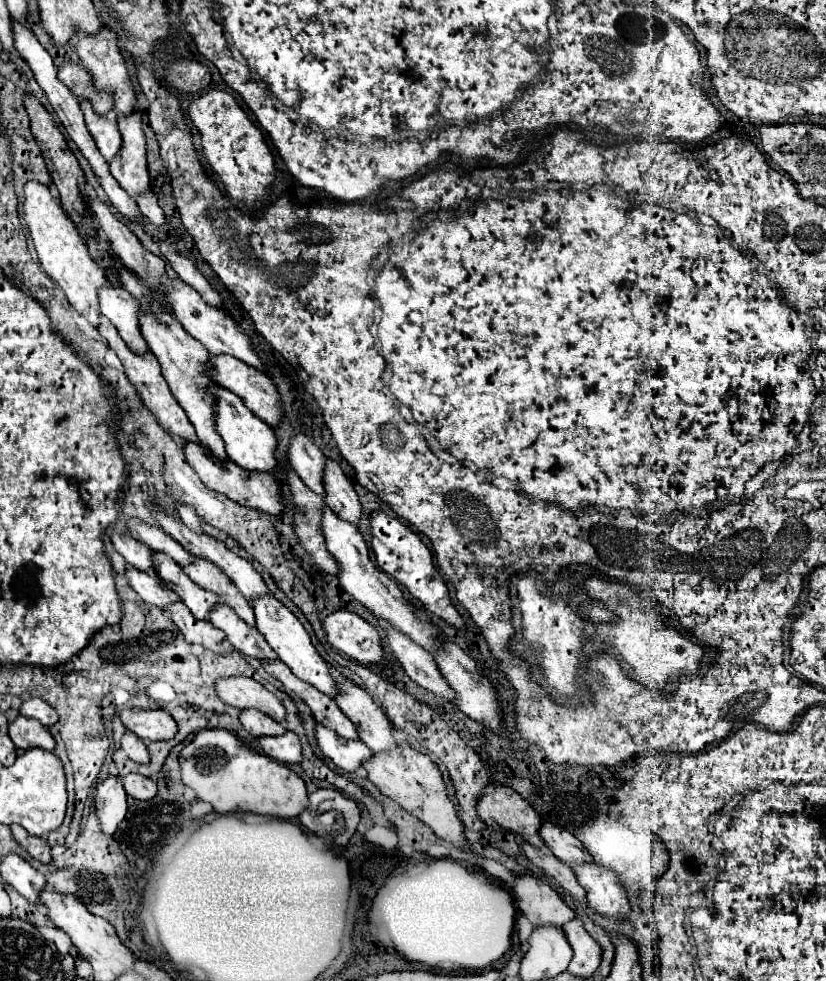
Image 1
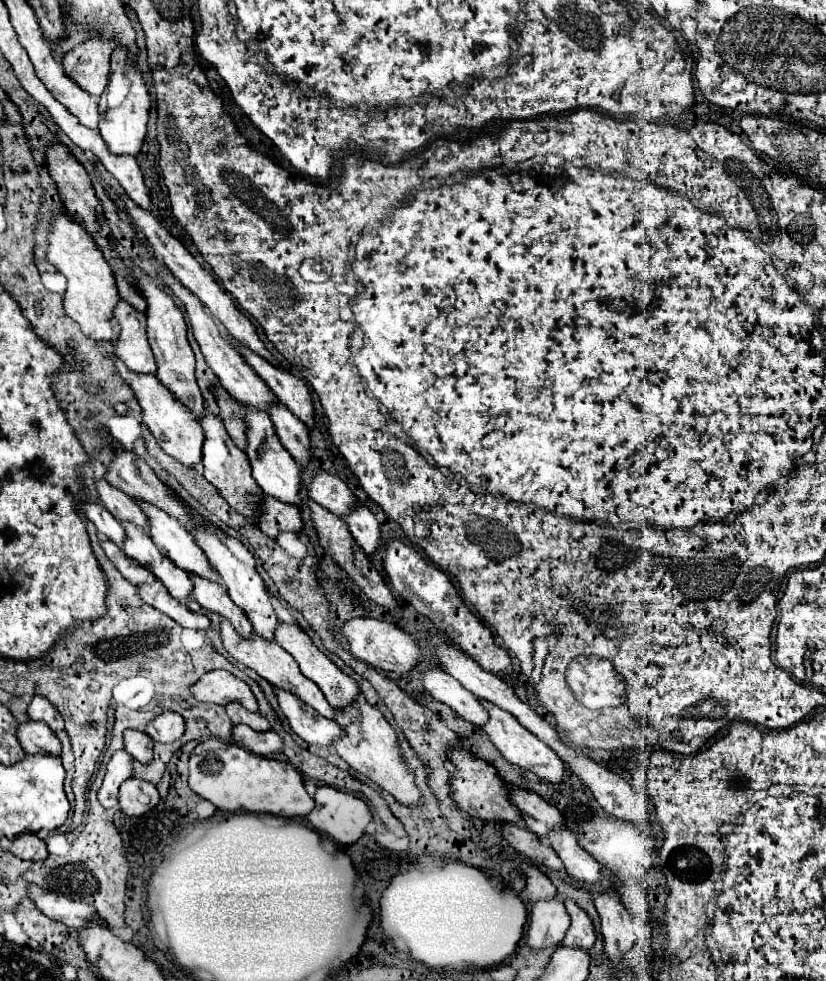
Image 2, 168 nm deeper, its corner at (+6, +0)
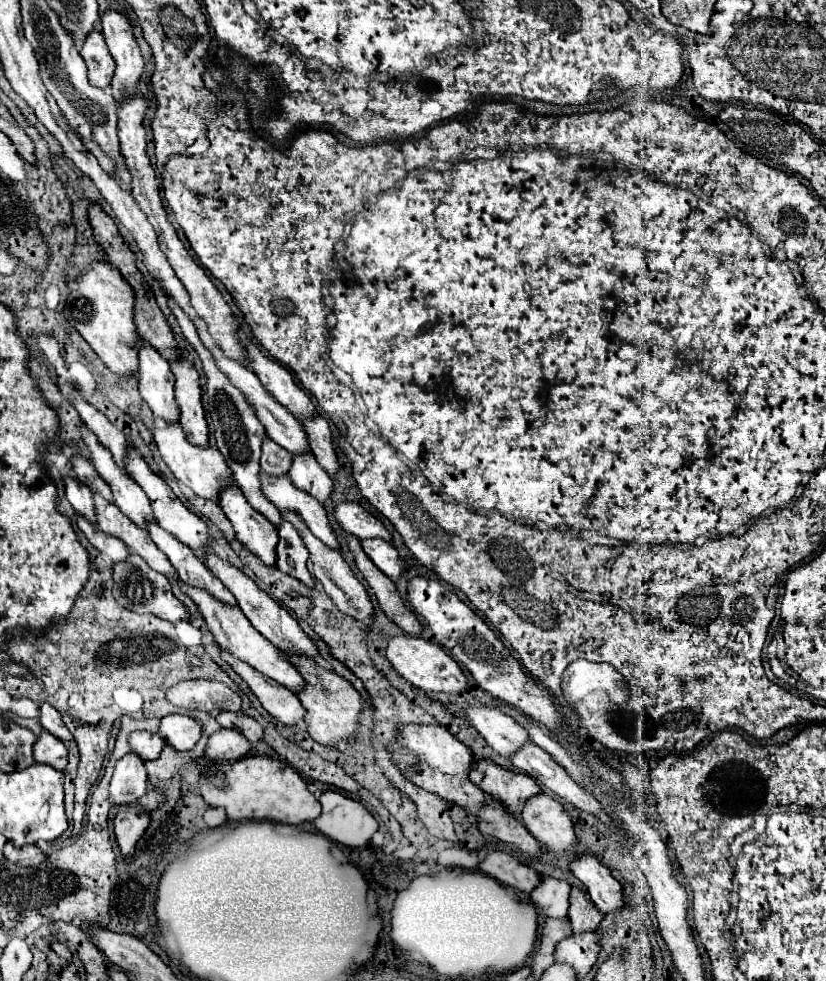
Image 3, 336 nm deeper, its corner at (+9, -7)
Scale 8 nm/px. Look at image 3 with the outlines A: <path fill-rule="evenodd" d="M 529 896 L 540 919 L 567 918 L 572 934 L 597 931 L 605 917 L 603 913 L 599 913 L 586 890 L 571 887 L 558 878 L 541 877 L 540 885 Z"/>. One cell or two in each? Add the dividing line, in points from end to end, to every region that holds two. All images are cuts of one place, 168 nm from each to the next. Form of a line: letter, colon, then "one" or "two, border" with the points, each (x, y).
A: two, border (571, 887), (568, 896), (567, 917)

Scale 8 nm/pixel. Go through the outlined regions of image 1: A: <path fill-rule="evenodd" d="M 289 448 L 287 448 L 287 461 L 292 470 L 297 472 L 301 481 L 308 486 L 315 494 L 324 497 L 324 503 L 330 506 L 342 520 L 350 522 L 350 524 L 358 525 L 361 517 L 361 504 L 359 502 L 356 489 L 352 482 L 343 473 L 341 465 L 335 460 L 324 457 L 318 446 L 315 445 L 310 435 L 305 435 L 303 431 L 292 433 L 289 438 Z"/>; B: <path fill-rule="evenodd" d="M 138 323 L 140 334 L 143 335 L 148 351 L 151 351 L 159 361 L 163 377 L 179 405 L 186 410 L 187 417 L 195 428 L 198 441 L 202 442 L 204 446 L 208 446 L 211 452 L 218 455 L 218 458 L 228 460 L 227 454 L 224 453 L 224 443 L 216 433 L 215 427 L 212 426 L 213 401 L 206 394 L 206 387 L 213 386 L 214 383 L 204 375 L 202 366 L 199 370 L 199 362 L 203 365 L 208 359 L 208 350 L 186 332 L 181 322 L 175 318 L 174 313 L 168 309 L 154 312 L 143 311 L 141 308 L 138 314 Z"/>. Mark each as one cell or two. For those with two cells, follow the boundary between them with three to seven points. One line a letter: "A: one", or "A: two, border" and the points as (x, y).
A: two, border (325, 458), (323, 460), (321, 476), (324, 497)
B: one

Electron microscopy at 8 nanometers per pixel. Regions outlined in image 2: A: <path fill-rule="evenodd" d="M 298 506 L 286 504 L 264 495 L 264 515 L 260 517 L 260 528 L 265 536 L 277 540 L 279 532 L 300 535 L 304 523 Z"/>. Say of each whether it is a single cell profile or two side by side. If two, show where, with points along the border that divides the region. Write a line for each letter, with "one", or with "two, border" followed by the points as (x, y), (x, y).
A: one

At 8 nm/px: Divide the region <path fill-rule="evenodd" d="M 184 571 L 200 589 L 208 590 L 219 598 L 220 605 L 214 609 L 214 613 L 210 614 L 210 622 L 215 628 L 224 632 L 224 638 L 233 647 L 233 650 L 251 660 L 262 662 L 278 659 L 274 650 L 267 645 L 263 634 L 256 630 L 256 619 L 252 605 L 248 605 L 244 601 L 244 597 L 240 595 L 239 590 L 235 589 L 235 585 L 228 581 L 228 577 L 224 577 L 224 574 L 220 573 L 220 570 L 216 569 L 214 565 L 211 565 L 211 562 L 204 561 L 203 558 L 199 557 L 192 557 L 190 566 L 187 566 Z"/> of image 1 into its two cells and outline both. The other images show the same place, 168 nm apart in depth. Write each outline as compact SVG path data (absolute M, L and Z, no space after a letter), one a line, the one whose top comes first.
M192 557L190 566L187 566L184 571L200 589L216 594L220 603L235 611L235 614L247 626L256 629L256 619L252 605L248 605L244 601L244 597L240 595L239 590L235 589L235 585L232 585L232 582L228 581L228 577L224 577L220 570L211 565L211 562L204 561L203 558Z
M220 603L214 613L210 614L210 622L224 632L224 638L240 655L261 662L278 659L274 650L267 645L263 634L247 626L229 606Z

